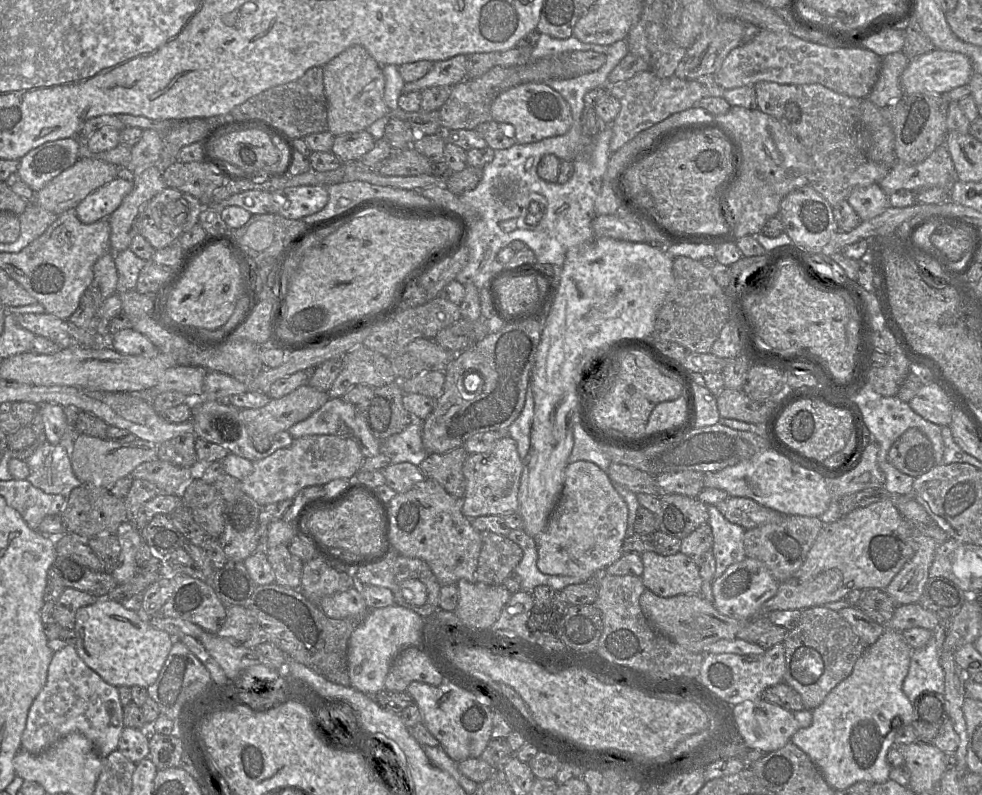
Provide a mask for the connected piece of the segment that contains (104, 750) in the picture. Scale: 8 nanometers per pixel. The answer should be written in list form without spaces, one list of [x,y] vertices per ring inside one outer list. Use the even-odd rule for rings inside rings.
[[[67,645],[52,655],[46,683],[29,708],[21,745],[26,751],[39,754],[68,734],[81,733],[105,758],[118,749],[124,727],[118,688],[105,682],[85,664],[74,646]]]

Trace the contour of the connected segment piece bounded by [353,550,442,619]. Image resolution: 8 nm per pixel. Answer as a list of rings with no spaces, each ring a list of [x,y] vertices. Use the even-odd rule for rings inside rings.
[[[393,550],[382,561],[362,566],[354,570],[353,574],[358,585],[375,585],[390,589],[397,605],[415,611],[424,619],[431,618],[440,609],[440,590],[442,585],[428,563],[420,558],[407,557]],[[406,579],[417,579],[424,584],[427,591],[427,599],[424,605],[417,606],[404,599],[401,594],[400,583]]]

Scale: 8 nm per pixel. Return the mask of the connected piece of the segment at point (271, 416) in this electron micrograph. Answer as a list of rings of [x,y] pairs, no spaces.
[[[304,384],[288,395],[278,399],[271,399],[264,407],[257,409],[241,409],[240,418],[243,421],[255,449],[259,452],[263,452],[269,449],[276,434],[282,431],[288,431],[294,424],[307,419],[323,406],[328,399],[328,392]]]

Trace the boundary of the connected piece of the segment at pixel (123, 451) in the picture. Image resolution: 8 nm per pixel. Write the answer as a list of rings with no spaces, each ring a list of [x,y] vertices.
[[[76,434],[71,451],[71,465],[75,476],[82,482],[111,490],[121,478],[131,475],[140,464],[157,459],[158,445],[136,439],[119,443],[85,434]]]

